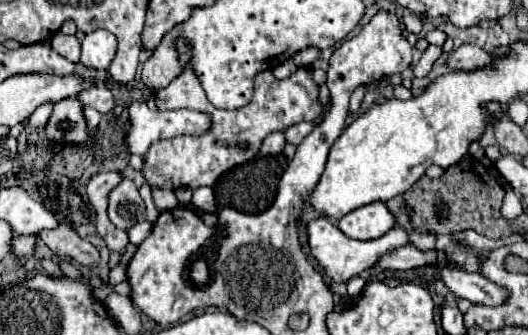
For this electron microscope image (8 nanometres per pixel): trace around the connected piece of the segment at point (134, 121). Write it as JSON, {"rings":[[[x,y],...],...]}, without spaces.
{"rings":[[[129,103],[129,129],[125,133],[125,145],[129,153],[143,155],[157,139],[177,135],[199,135],[209,129],[209,117],[205,113],[179,109],[179,111],[151,111],[147,103]]]}

